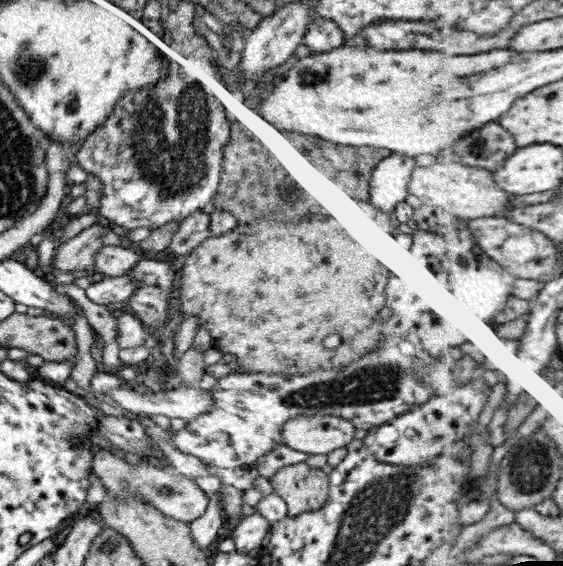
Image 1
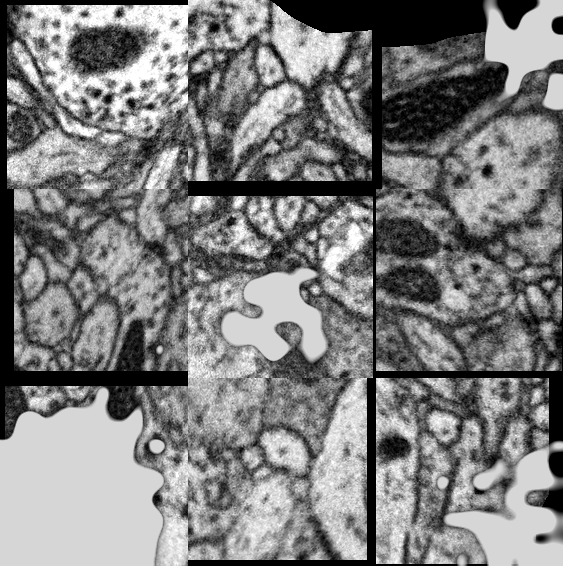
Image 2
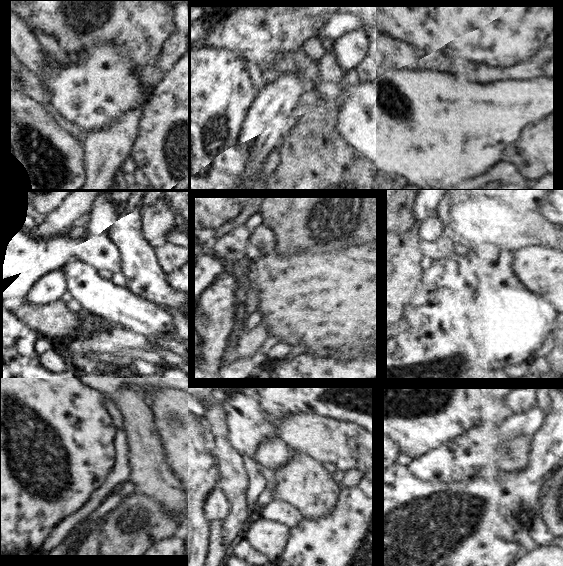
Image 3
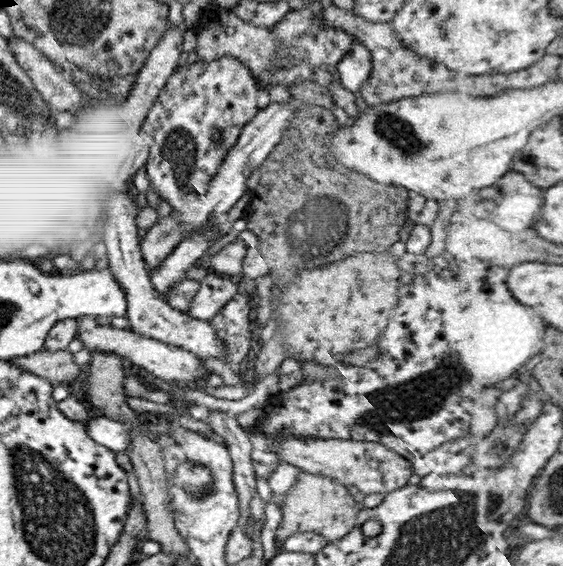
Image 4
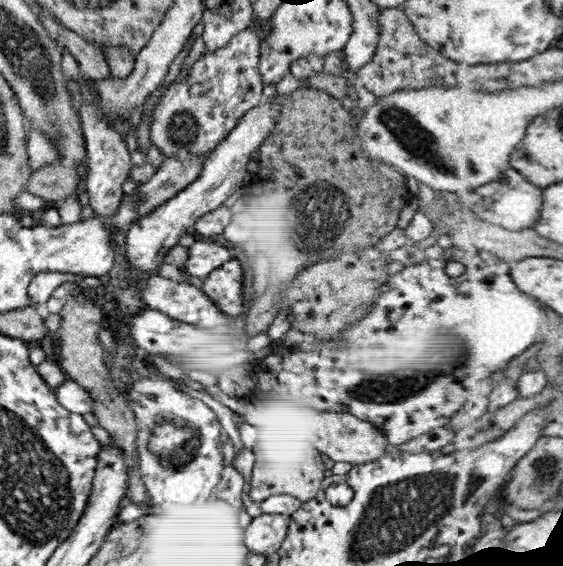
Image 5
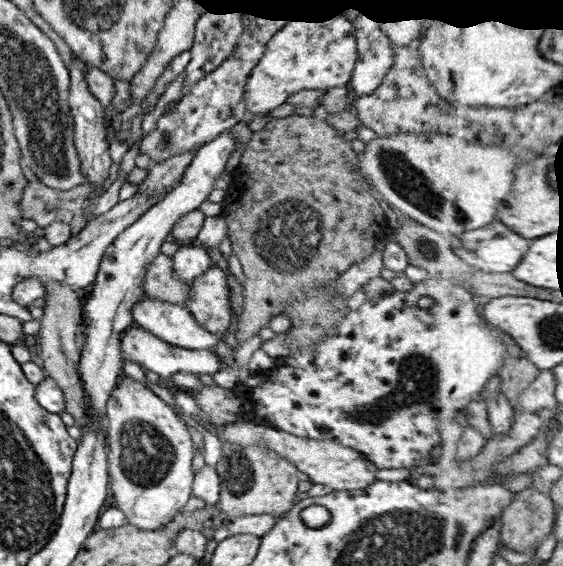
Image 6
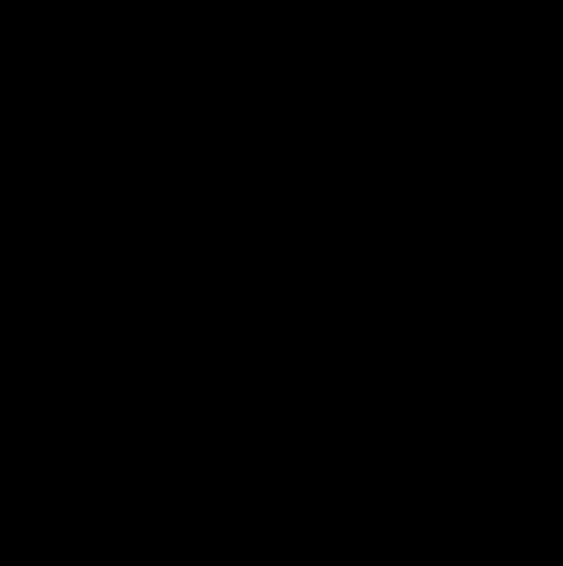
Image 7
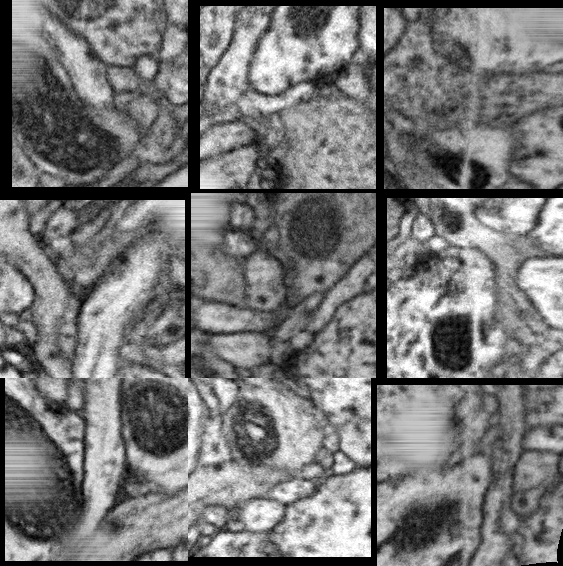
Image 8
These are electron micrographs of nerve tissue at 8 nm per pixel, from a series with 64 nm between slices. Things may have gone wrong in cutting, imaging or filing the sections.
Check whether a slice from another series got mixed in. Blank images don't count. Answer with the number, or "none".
none

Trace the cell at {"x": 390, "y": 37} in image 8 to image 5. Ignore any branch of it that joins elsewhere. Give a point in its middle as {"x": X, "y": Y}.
{"x": 362, "y": 44}

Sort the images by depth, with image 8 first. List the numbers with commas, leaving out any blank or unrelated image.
8, 6, 5, 4, 3, 2, 1

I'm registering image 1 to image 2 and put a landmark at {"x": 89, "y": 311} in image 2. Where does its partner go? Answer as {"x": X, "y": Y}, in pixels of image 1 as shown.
{"x": 285, "y": 445}

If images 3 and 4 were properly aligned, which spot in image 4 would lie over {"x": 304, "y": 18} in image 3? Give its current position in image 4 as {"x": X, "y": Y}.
{"x": 304, "y": 39}

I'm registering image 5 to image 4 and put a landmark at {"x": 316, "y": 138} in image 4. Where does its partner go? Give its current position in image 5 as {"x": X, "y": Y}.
{"x": 319, "y": 122}

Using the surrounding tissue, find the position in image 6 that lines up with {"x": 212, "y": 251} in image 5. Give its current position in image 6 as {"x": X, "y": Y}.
{"x": 187, "y": 260}

